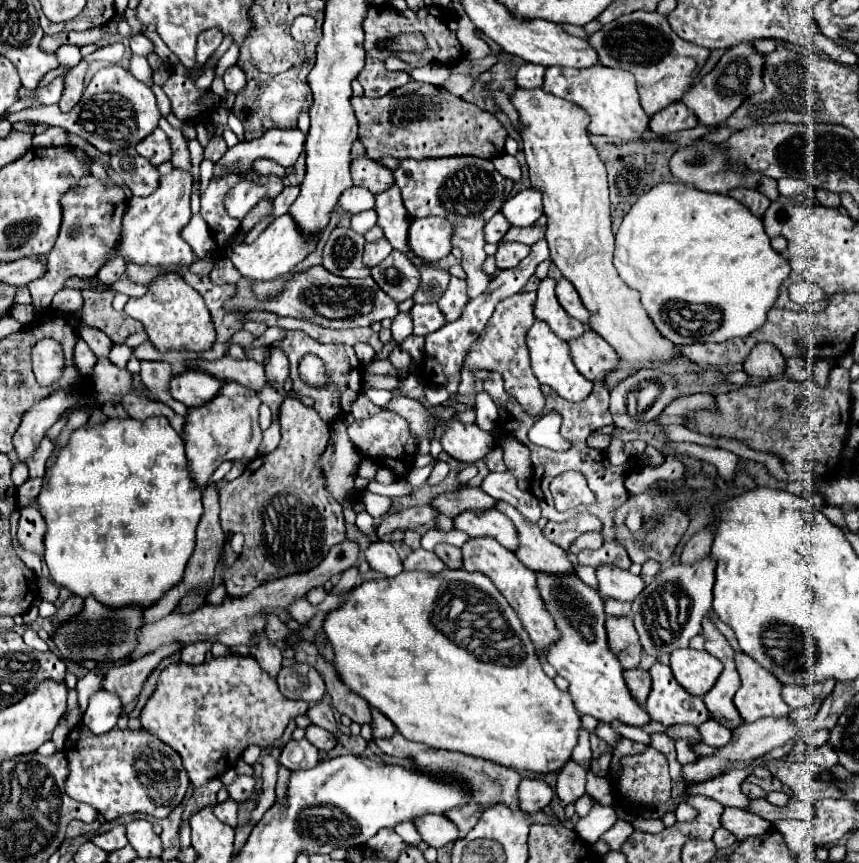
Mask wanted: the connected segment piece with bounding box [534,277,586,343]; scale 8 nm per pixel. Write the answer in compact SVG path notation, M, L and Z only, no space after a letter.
M546 277L540 281L538 285L538 299L536 299L536 307L534 307L534 317L544 321L550 331L554 331L562 341L572 341L578 339L586 327L584 323L580 323L578 319L572 319L558 303L556 295L554 295L554 285L556 281Z

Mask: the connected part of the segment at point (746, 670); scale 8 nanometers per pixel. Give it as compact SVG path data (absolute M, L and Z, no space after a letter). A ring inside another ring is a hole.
M736 653L736 667L742 679L742 687L734 695L734 705L744 719L752 723L760 717L786 717L790 707L782 701L782 683L764 671L752 657Z

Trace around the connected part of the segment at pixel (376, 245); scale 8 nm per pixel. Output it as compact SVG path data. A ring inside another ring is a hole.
M386 237L378 239L378 241L372 241L372 243L366 243L366 249L364 249L364 265L368 267L376 267L380 261L384 261L392 251L392 245L388 243Z

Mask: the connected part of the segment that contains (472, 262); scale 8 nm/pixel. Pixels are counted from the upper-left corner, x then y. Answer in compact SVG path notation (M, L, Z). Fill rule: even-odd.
M448 157L448 159L404 159L400 161L400 167L394 171L396 177L396 185L400 187L402 199L404 199L404 207L408 209L408 213L412 217L428 217L428 215L438 215L448 219L454 227L456 227L456 239L454 239L454 247L460 247L464 257L462 257L462 267L468 275L466 283L468 283L468 297L474 299L478 295L482 295L490 283L490 277L482 271L482 263L486 259L484 253L484 225L488 223L488 219L498 213L504 205L504 199L508 199L514 181L502 177L490 159L480 159L480 157Z

